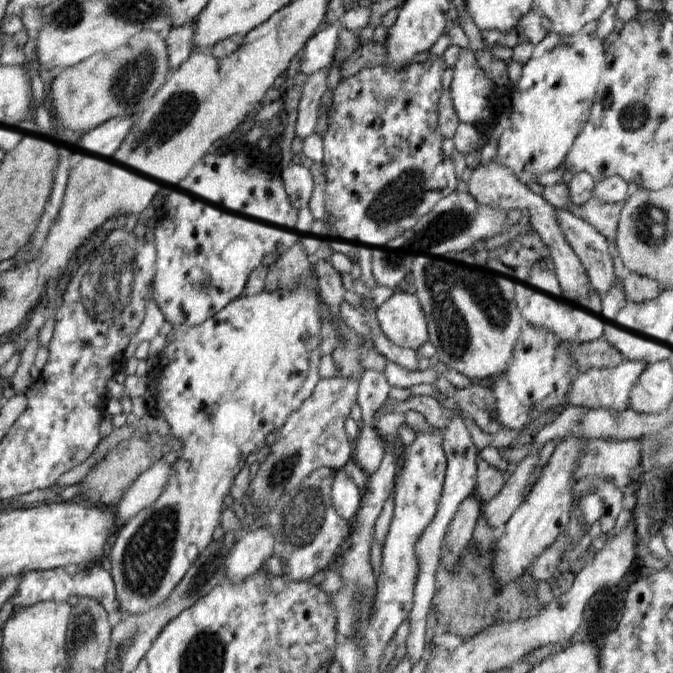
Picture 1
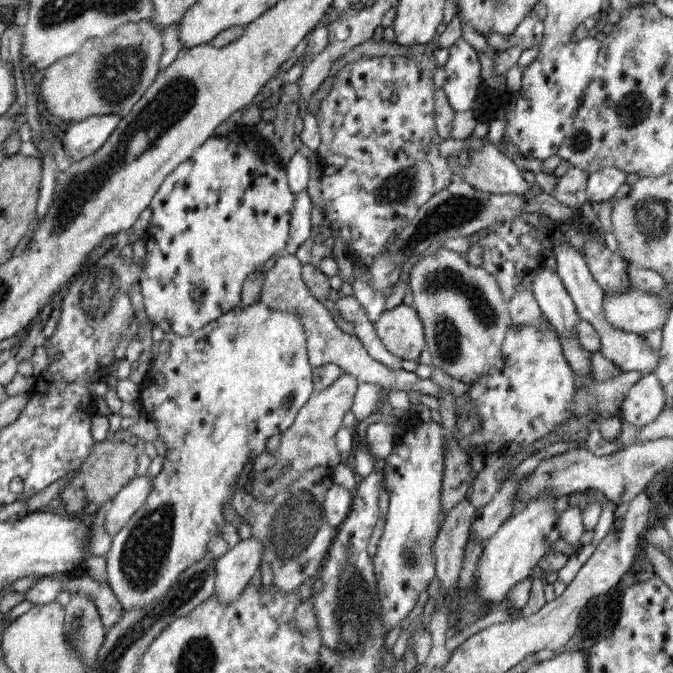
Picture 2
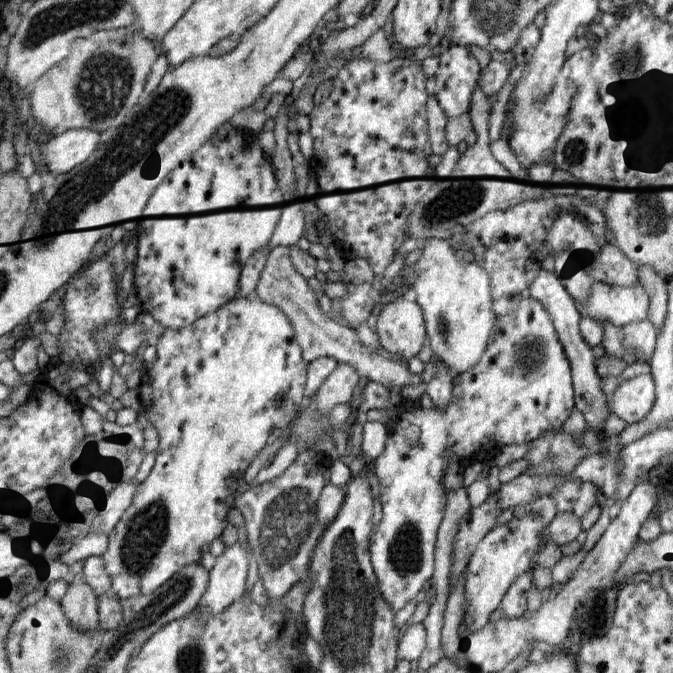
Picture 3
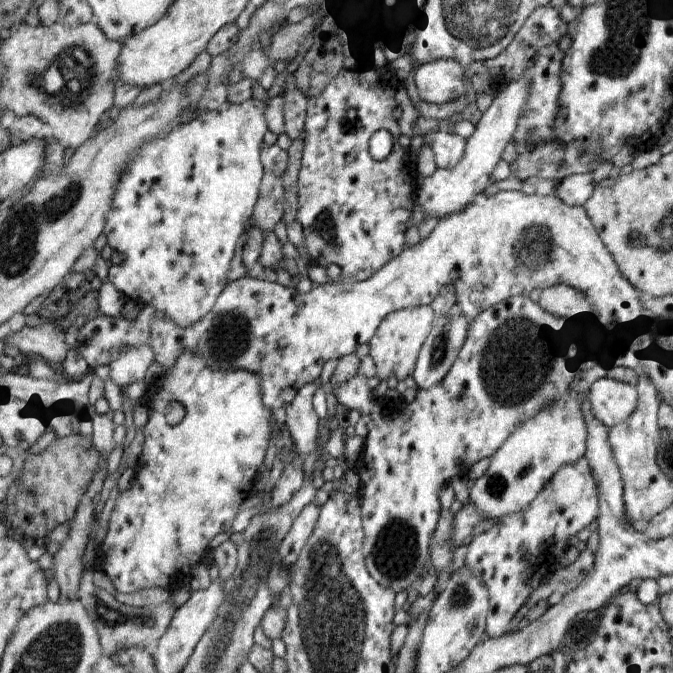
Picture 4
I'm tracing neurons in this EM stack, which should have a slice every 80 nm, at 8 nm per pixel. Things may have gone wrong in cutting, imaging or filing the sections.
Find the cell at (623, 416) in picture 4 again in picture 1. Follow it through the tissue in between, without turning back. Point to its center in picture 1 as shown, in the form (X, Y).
(656, 388)

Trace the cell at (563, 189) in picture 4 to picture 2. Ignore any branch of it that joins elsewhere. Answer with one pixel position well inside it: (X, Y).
(602, 186)

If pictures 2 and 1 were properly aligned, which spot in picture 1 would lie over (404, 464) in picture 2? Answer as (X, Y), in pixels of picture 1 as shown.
(406, 459)

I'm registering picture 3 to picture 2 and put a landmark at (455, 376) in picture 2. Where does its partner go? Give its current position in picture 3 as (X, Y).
(455, 370)

